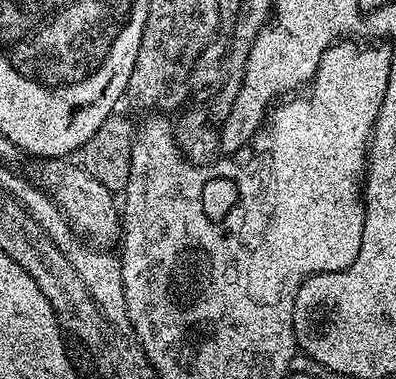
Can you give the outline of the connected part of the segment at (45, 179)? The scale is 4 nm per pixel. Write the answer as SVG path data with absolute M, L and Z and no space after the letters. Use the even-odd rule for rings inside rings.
M68 157L42 158L36 163L37 178L40 189L48 192L65 219L82 239L96 244L101 248L109 248L118 241L123 230L123 218L119 213L119 202L114 191L108 190L91 172L77 165ZM41 181L41 182L40 182Z

